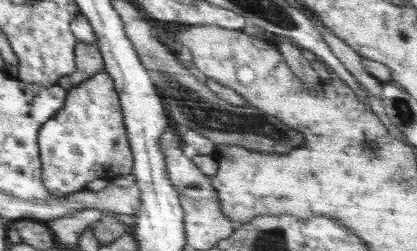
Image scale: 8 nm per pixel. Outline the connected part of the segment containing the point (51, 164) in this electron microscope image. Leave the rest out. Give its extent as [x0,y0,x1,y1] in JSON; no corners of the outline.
[38,69,134,196]

